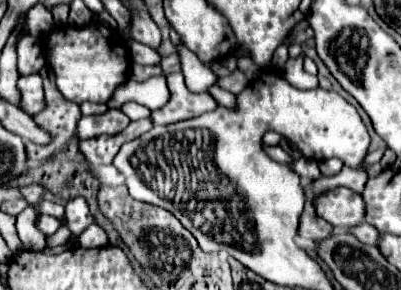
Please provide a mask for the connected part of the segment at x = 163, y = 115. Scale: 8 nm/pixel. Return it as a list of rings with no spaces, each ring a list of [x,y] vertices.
[[[181,72],[169,74],[167,86],[171,92],[171,100],[163,108],[159,108],[151,114],[151,120],[155,124],[163,126],[163,124],[173,124],[177,120],[189,120],[189,118],[201,116],[201,114],[217,108],[217,102],[213,100],[213,96],[209,92],[193,94],[185,86],[185,78]]]

